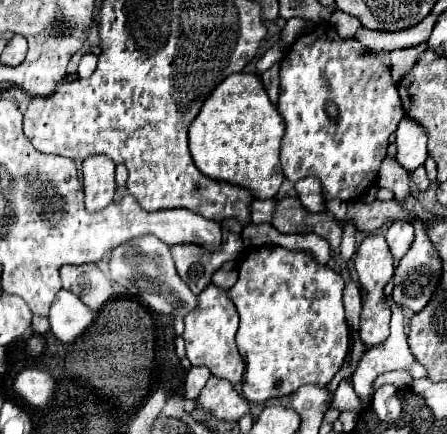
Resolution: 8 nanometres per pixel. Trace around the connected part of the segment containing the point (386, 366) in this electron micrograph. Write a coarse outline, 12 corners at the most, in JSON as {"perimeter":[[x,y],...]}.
{"perimeter":[[393,305],[391,335],[365,351],[353,375],[363,405],[381,373],[407,369],[415,379],[425,367],[409,351],[401,305]]}

